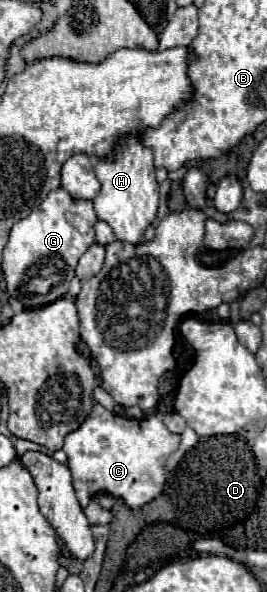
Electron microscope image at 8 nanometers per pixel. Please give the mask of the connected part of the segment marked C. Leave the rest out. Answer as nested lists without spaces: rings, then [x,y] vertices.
[[[95,403],[87,423],[83,423],[79,431],[67,435],[63,445],[63,451],[69,457],[67,465],[71,469],[81,507],[85,507],[97,493],[121,497],[131,509],[141,509],[143,505],[151,503],[165,489],[169,477],[165,461],[177,449],[177,443],[179,435],[169,433],[157,415],[127,419]]]

